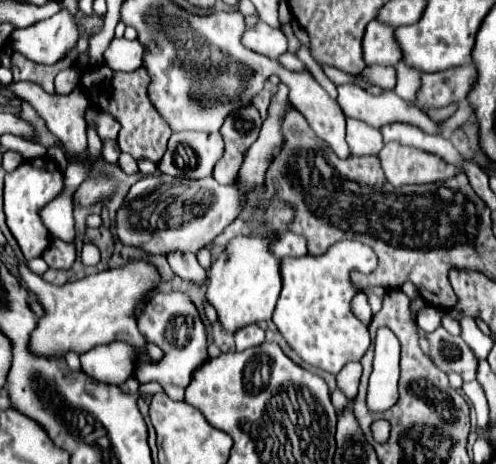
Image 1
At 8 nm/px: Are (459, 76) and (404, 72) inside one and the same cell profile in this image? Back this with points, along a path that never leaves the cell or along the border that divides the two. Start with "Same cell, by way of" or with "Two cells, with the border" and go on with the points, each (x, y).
Two cells, with the border (412, 102), (416, 99), (417, 91), (421, 86), (420, 72)

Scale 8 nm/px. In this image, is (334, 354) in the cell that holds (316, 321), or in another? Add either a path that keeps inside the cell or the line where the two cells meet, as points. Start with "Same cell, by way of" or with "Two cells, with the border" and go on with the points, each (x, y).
Same cell, by way of (335, 353)

